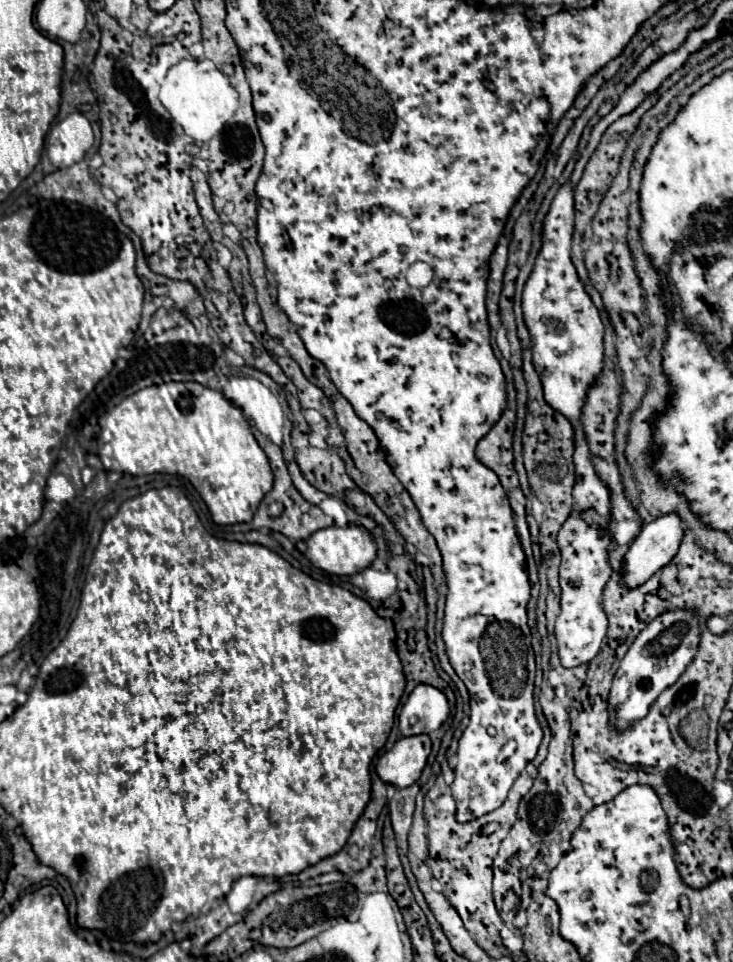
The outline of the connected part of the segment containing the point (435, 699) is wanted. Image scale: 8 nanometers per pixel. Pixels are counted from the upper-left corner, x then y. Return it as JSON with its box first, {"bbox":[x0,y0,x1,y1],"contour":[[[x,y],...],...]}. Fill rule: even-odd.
{"bbox":[399,684,449,736],"contour":[[[419,684],[411,694],[399,714],[399,730],[403,736],[429,734],[437,730],[449,716],[447,698],[441,690]]]}

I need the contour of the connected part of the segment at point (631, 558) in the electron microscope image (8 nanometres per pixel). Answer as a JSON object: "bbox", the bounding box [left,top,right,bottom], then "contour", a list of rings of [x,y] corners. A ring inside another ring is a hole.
{"bbox":[623,514,685,588],"contour":[[[663,514],[647,524],[643,524],[639,536],[633,540],[633,544],[629,546],[627,554],[625,554],[625,564],[623,564],[623,584],[629,586],[629,588],[635,588],[635,586],[641,586],[643,582],[647,582],[657,570],[661,570],[663,566],[667,566],[677,550],[679,550],[679,544],[683,540],[683,534],[685,534],[685,528],[683,528],[683,522],[681,518],[677,518],[677,514]]]}

